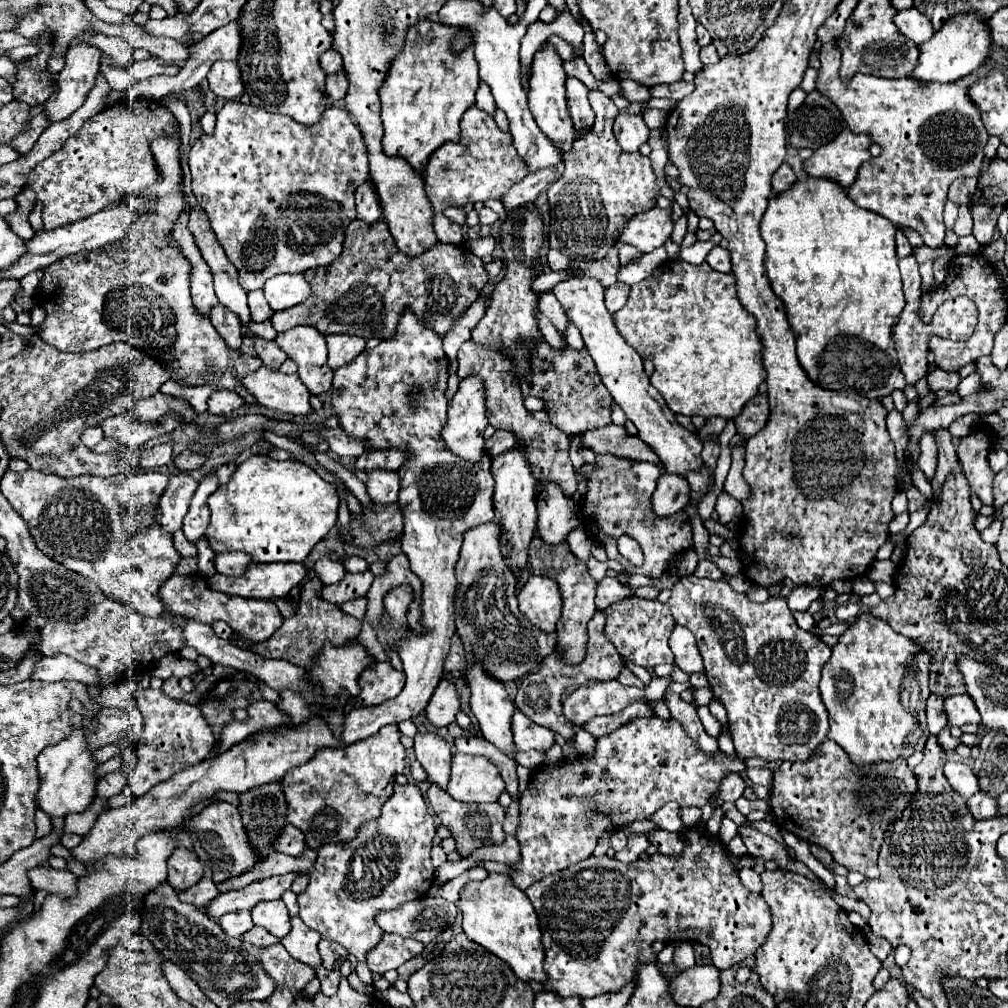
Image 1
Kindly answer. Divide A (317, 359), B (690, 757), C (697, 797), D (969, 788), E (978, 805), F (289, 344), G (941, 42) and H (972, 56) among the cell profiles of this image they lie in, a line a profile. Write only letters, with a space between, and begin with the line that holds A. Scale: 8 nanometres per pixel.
A F
B C
D
E
G H

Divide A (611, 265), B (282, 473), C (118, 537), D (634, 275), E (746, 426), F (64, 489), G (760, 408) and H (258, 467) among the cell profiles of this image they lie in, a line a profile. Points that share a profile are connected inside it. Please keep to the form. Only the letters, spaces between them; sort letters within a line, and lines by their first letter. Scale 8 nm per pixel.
A
B H
C F
D
E G

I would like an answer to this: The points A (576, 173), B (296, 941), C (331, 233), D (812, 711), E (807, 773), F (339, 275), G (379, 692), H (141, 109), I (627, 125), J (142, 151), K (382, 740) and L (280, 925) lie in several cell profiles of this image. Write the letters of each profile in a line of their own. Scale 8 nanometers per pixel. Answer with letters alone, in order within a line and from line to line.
A
B
C
D
E
F
G
H J
I
K
L

